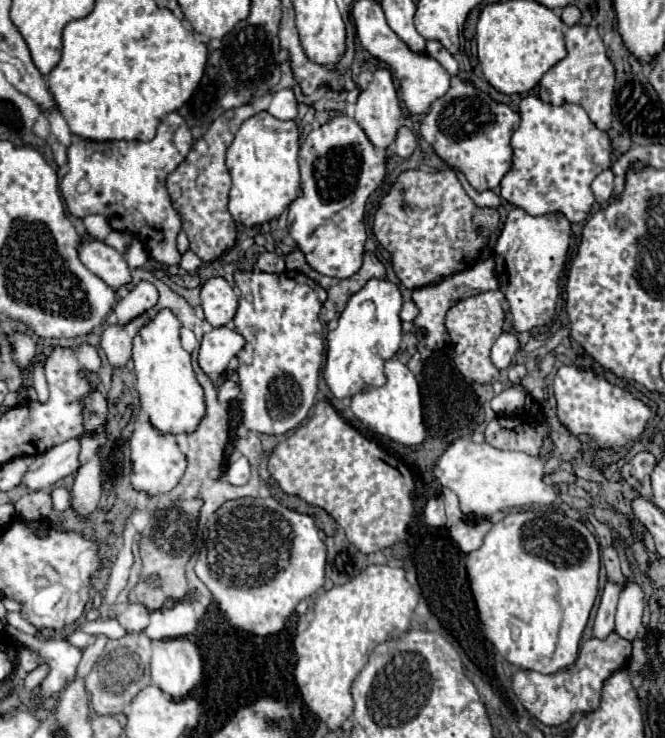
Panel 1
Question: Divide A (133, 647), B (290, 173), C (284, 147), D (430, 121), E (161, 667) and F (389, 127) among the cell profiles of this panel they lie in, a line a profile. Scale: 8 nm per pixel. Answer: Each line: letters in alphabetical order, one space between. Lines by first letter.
A
B C
D
E
F

